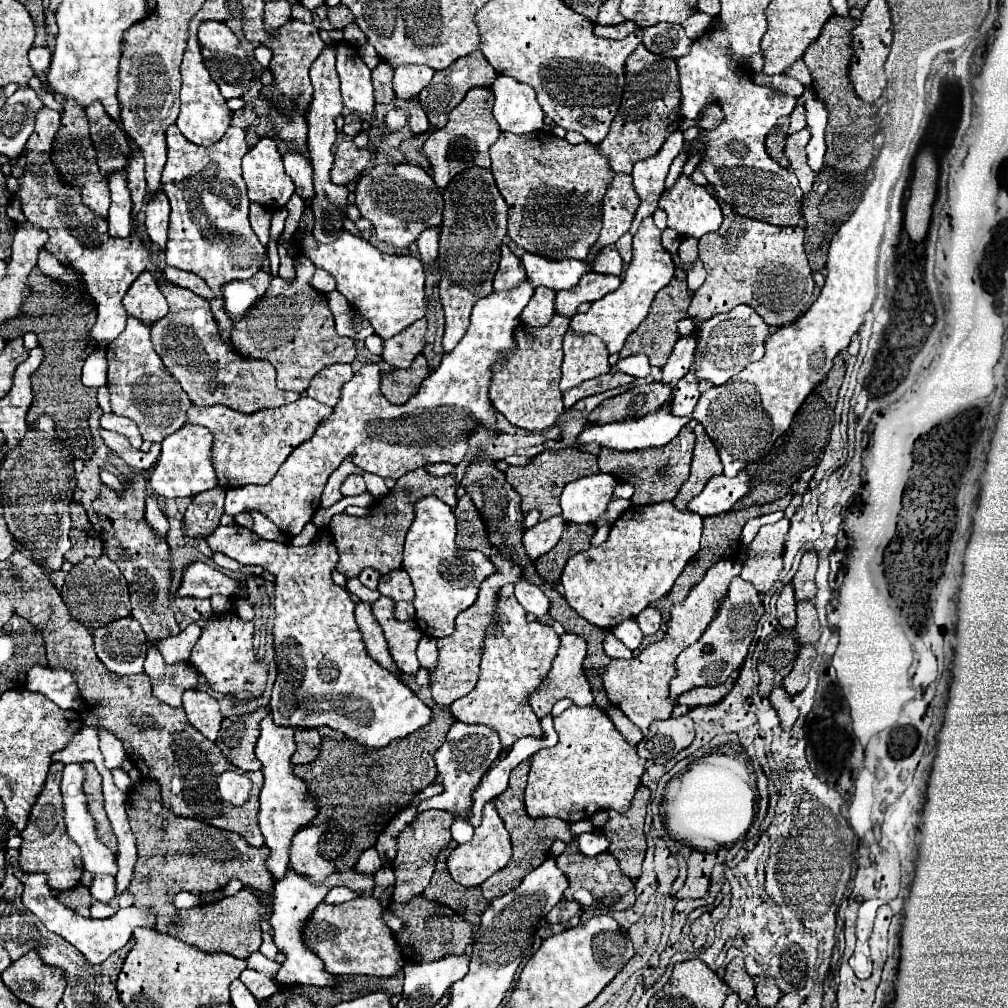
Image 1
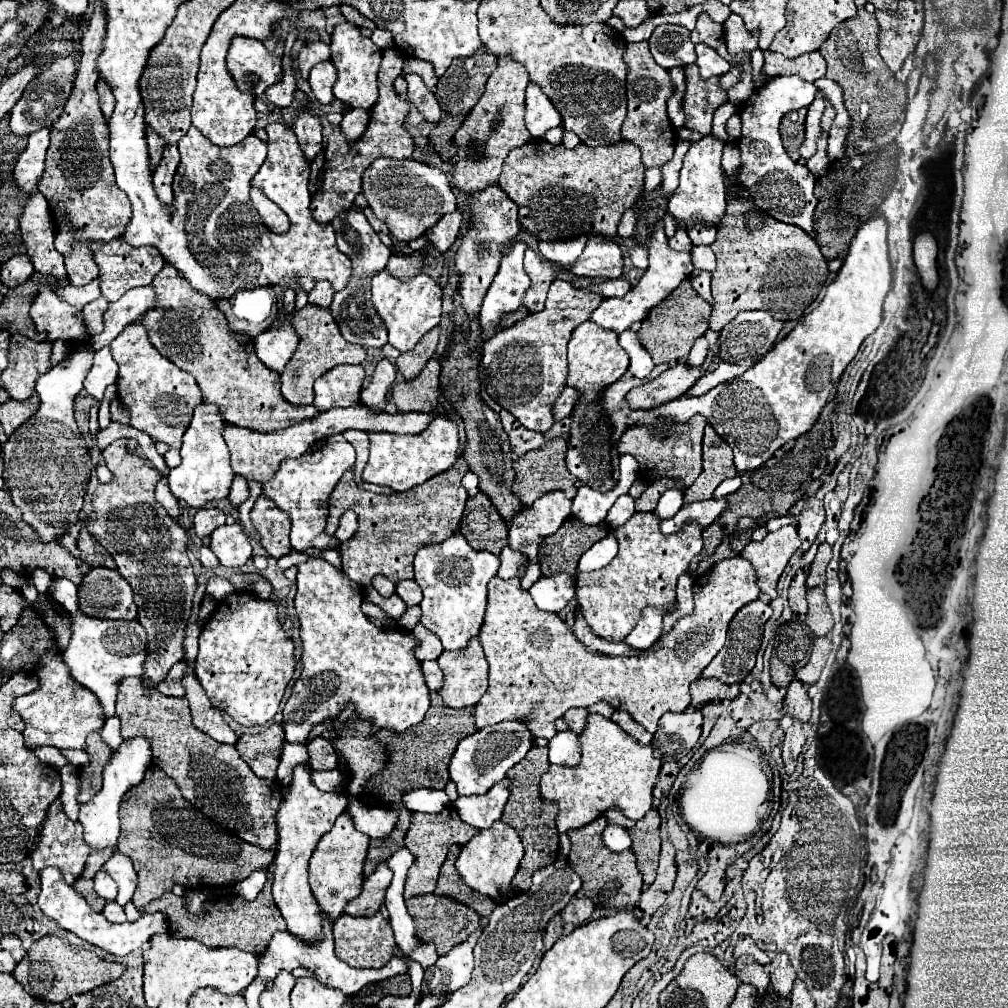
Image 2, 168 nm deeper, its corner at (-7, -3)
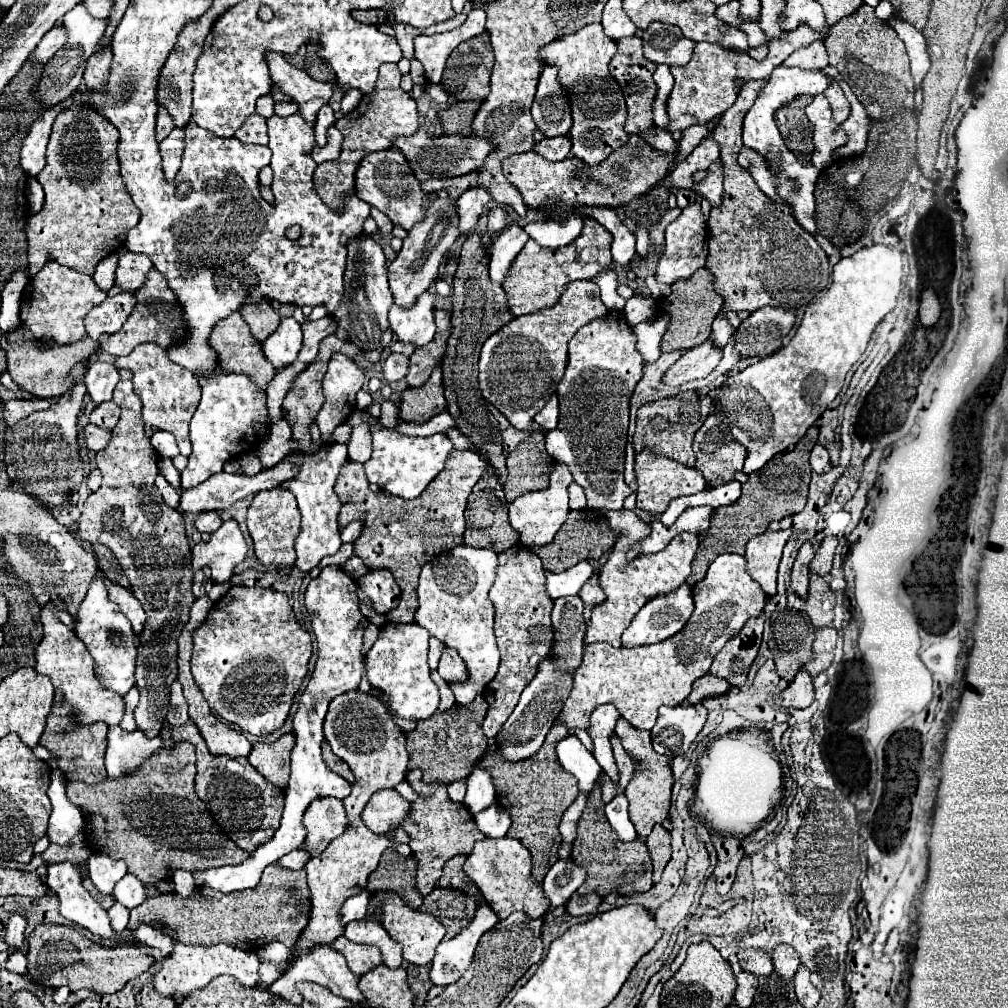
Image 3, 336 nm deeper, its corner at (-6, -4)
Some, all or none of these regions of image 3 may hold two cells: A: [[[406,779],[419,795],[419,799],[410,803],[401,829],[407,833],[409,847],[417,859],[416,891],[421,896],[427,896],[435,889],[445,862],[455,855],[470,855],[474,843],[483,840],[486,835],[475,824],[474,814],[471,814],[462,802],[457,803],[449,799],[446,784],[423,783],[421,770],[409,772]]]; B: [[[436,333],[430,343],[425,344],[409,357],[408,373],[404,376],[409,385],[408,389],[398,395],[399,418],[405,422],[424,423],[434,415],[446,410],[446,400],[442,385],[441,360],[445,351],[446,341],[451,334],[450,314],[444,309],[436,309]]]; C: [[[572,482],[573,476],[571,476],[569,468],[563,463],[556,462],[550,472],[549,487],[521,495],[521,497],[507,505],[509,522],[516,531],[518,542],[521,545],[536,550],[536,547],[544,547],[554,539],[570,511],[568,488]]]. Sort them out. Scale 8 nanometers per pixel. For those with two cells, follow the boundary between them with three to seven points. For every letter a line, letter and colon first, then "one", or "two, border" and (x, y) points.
A: one
B: two, border (439, 365), (437, 364), (432, 369), (425, 382), (420, 386), (409, 387)
C: one

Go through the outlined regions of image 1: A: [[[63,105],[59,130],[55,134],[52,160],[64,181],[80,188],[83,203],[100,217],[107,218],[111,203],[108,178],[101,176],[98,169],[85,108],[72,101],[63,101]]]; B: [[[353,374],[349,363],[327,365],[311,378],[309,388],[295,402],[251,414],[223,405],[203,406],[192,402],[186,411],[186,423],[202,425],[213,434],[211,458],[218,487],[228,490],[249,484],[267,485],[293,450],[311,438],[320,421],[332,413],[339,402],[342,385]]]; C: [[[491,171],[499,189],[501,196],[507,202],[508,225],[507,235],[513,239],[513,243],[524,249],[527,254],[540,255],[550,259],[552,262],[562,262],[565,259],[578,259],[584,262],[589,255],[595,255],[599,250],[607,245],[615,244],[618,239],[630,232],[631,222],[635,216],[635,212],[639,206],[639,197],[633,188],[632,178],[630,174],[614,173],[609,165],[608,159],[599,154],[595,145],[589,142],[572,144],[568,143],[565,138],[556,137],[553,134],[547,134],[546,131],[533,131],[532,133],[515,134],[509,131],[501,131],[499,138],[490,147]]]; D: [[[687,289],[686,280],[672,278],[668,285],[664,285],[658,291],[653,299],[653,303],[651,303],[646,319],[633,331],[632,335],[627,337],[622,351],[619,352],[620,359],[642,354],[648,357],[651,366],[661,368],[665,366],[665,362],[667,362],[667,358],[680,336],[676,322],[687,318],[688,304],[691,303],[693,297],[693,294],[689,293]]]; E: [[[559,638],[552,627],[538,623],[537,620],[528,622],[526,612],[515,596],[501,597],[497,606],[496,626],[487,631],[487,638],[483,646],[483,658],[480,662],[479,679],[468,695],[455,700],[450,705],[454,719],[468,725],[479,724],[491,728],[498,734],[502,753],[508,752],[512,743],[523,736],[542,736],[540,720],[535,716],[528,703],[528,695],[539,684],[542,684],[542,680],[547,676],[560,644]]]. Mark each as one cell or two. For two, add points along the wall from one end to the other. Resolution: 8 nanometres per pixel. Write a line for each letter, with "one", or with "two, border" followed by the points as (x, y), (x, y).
A: one
B: two, border (304, 395), (311, 396), (331, 408)
C: two, border (616, 174), (610, 180), (602, 196), (601, 228), (598, 236), (589, 247), (591, 254)
D: one
E: one

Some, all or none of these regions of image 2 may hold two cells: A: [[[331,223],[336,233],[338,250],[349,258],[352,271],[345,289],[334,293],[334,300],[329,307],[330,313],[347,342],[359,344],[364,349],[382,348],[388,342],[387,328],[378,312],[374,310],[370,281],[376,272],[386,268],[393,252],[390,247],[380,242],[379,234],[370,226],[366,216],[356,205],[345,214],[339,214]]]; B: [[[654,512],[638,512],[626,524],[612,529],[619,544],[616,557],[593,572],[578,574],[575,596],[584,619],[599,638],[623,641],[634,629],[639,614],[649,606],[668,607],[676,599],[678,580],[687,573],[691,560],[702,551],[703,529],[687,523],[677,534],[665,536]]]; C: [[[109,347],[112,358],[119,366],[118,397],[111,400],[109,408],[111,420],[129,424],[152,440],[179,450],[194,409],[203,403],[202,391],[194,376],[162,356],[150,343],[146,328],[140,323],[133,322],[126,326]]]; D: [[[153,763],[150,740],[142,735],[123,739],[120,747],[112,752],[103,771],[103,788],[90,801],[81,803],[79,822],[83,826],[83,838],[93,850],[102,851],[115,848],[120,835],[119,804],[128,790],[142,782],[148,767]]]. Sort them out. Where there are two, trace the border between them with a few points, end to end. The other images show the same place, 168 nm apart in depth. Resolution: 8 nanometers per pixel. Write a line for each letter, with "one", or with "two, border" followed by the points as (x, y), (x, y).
A: one
B: one
C: two, border (117, 398), (129, 410), (129, 423)
D: one

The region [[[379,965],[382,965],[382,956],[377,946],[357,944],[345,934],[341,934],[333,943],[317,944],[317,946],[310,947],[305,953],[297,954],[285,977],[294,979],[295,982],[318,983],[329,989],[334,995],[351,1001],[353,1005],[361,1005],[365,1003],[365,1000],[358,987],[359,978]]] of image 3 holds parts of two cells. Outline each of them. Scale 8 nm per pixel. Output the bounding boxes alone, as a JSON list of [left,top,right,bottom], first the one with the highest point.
[[331,934,382,976],[285,944,365,1005]]

